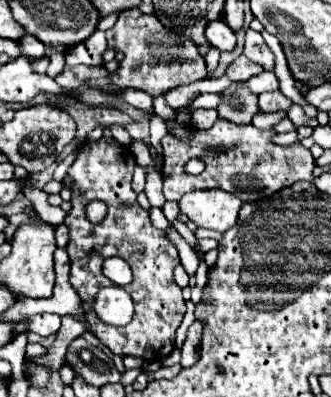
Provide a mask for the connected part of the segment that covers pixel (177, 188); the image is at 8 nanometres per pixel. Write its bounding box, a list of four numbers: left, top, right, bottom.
[161,120,315,200]

